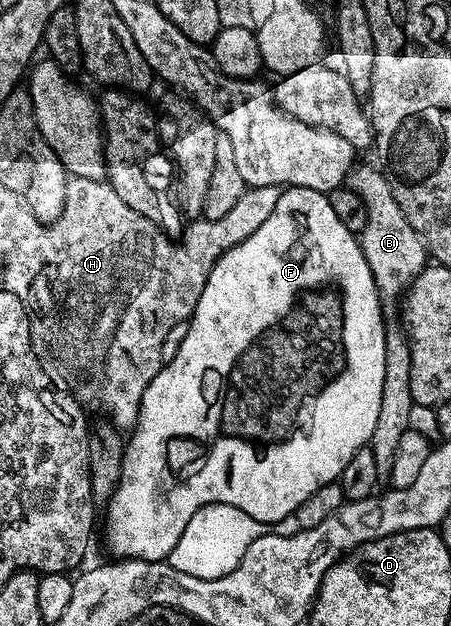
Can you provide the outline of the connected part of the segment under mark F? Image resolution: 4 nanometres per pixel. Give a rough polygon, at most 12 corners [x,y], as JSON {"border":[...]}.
{"border":[[325,191],[216,261],[106,503],[116,560],[293,517],[386,336]]}

